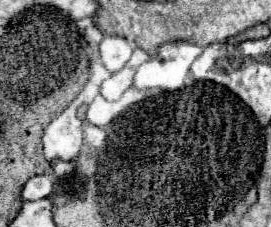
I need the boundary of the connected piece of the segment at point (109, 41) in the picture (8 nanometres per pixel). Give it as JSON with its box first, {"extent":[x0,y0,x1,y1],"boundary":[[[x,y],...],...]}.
{"extent":[99,36,135,72],"boundary":[[[105,36],[99,44],[99,54],[101,54],[101,60],[105,64],[105,68],[109,72],[117,72],[121,70],[127,60],[131,58],[135,46],[129,44],[125,38],[121,36]]]}

